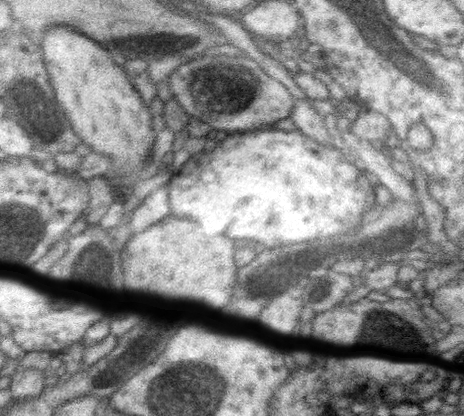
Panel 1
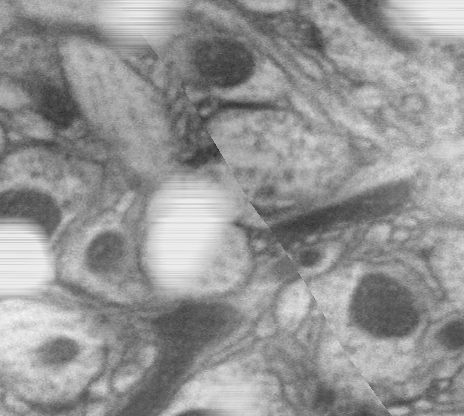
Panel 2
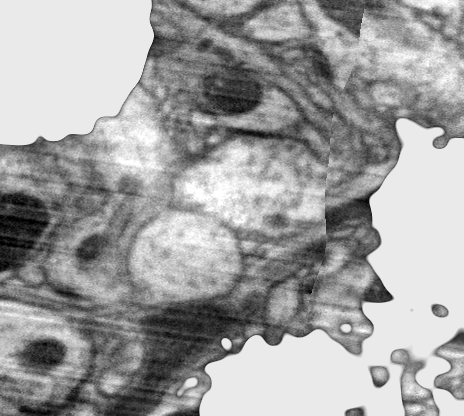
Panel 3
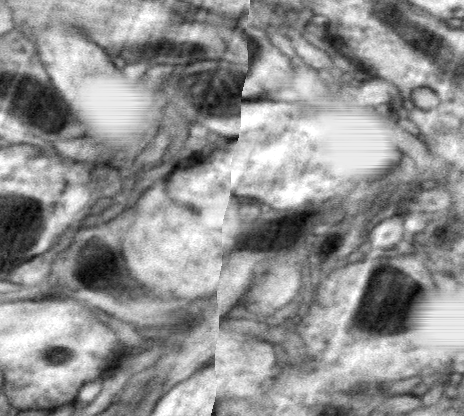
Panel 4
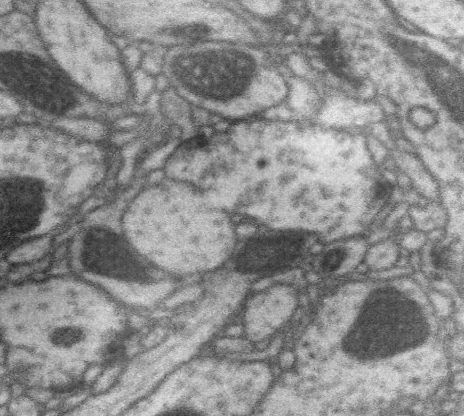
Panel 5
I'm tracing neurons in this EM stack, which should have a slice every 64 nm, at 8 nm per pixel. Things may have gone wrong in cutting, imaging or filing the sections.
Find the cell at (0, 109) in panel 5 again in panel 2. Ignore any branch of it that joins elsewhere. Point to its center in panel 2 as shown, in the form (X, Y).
(37, 129)

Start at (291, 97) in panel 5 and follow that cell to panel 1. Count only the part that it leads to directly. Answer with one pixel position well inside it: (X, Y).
(307, 121)

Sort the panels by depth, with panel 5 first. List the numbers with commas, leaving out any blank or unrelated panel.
5, 4, 1, 2, 3

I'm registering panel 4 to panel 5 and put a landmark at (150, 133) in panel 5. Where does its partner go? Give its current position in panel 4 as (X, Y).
(148, 152)

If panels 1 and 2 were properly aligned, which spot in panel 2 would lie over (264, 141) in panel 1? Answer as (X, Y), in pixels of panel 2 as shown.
(256, 117)

